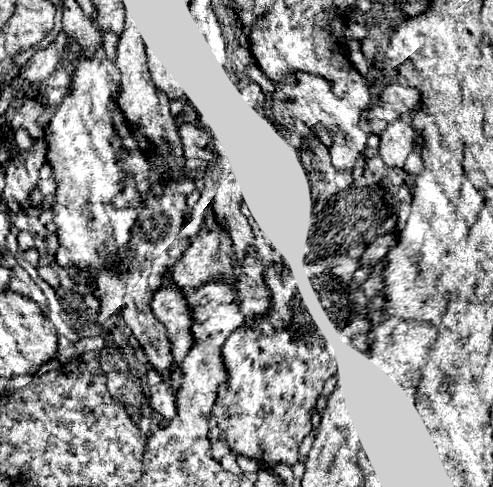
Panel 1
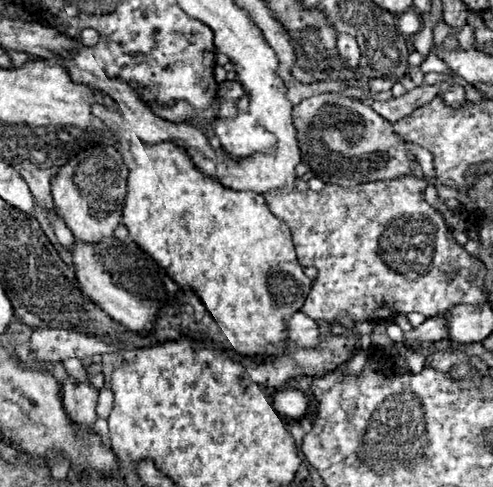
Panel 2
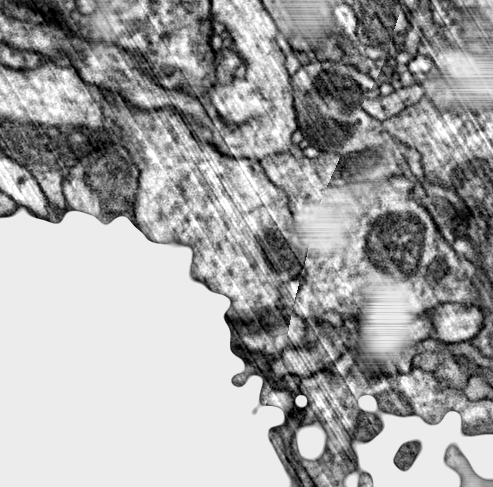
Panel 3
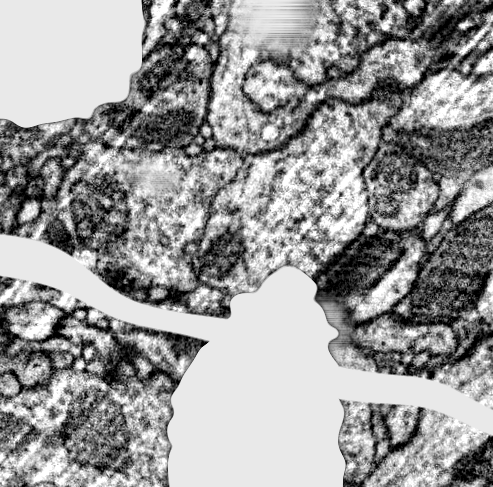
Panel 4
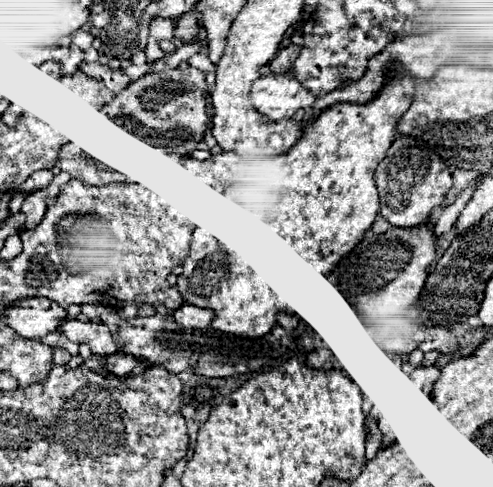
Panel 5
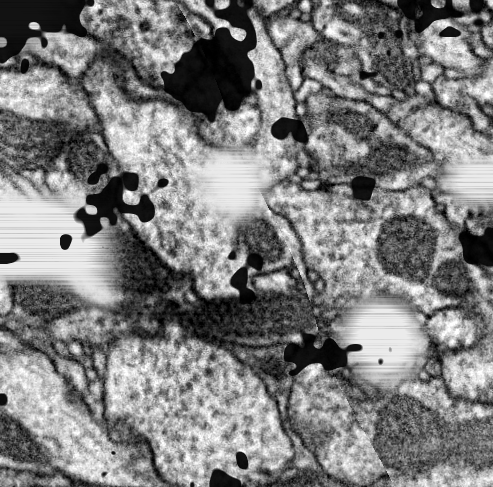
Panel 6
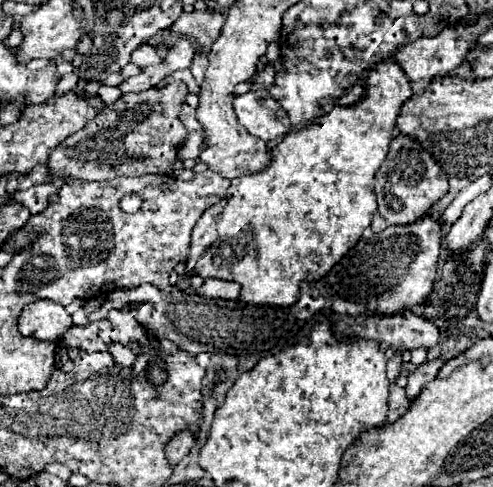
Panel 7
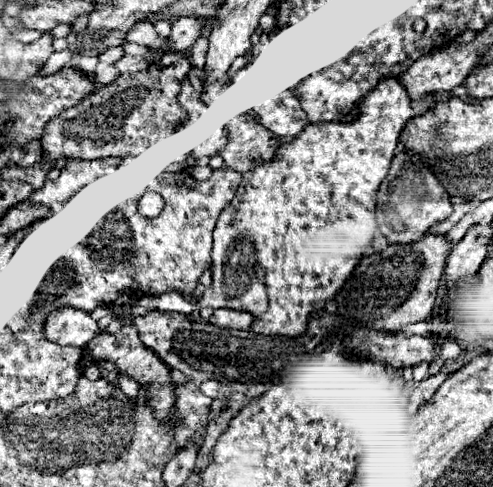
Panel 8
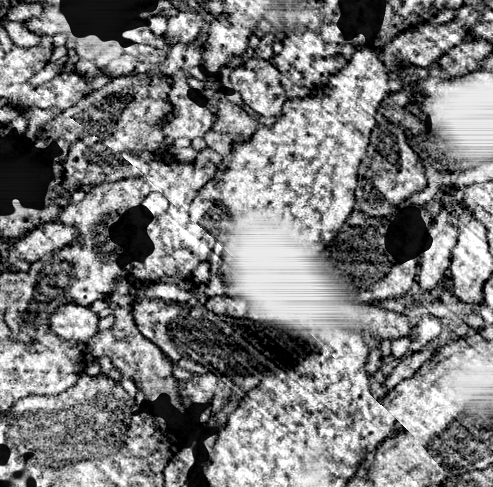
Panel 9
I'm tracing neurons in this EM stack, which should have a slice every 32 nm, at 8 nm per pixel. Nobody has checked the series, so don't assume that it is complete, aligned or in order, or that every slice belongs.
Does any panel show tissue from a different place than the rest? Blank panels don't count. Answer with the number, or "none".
1

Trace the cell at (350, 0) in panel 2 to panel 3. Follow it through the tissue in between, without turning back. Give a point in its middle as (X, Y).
(379, 21)

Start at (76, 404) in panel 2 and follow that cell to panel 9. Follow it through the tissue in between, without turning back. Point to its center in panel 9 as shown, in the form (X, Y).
(410, 365)

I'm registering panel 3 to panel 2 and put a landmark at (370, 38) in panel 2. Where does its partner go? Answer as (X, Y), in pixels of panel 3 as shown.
(366, 6)

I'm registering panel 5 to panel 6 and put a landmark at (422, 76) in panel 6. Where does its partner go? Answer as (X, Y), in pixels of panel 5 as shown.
(91, 45)

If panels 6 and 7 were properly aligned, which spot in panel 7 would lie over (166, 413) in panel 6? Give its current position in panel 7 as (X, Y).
(325, 422)

